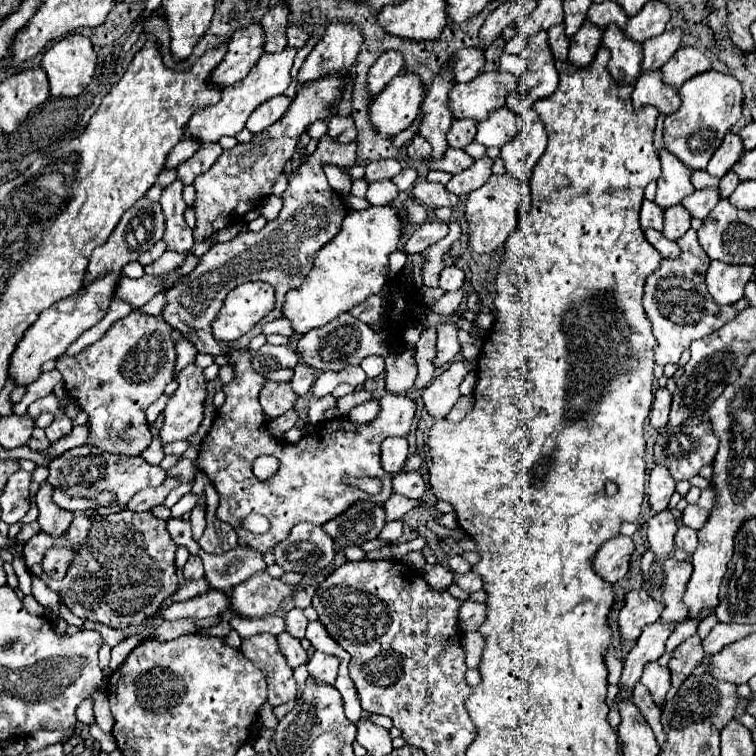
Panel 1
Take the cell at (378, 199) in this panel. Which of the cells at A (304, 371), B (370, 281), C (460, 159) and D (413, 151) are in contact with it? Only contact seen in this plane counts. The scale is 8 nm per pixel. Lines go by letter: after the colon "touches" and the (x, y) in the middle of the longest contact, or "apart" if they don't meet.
A: apart
B: touches (380, 205)
C: apart
D: apart

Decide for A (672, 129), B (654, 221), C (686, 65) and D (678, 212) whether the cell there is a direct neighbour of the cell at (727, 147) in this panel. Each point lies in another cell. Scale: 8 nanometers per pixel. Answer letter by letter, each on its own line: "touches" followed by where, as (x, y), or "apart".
A: touches (716, 149)
B: apart
C: apart
D: apart

